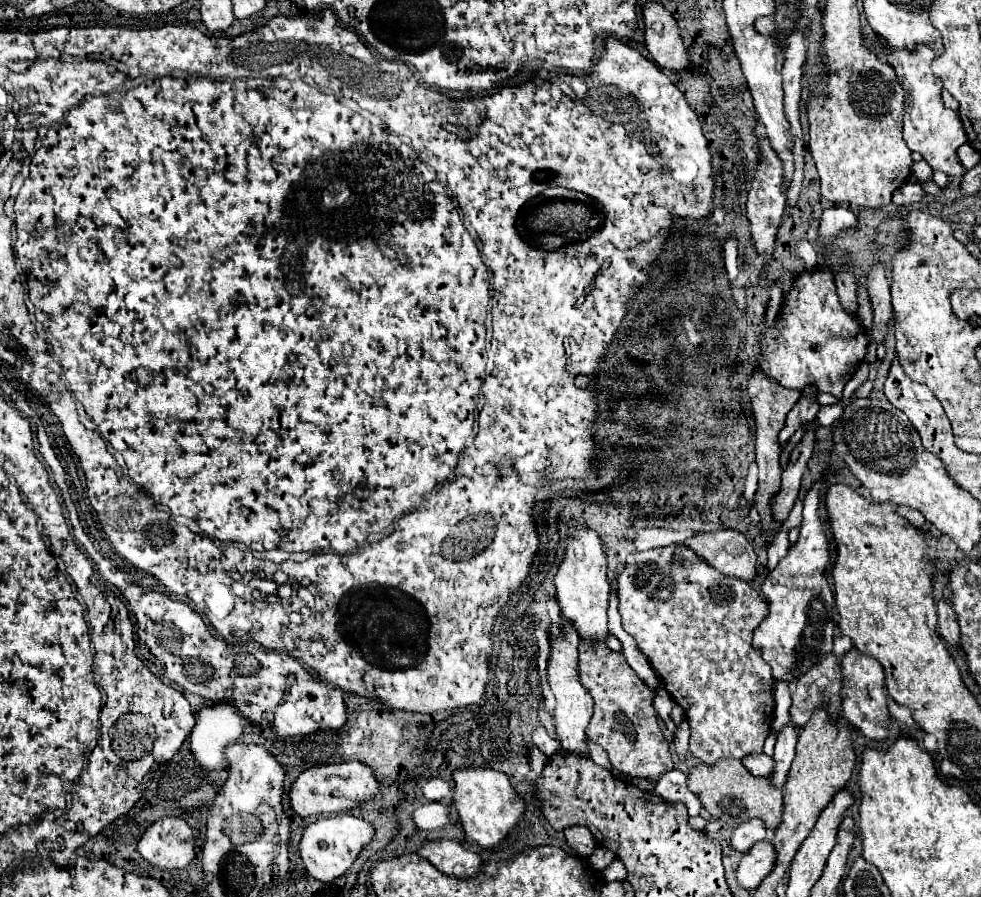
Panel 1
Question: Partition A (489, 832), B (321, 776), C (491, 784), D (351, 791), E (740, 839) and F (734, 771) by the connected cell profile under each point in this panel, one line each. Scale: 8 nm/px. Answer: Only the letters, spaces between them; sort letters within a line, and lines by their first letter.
A C
B D
E
F

